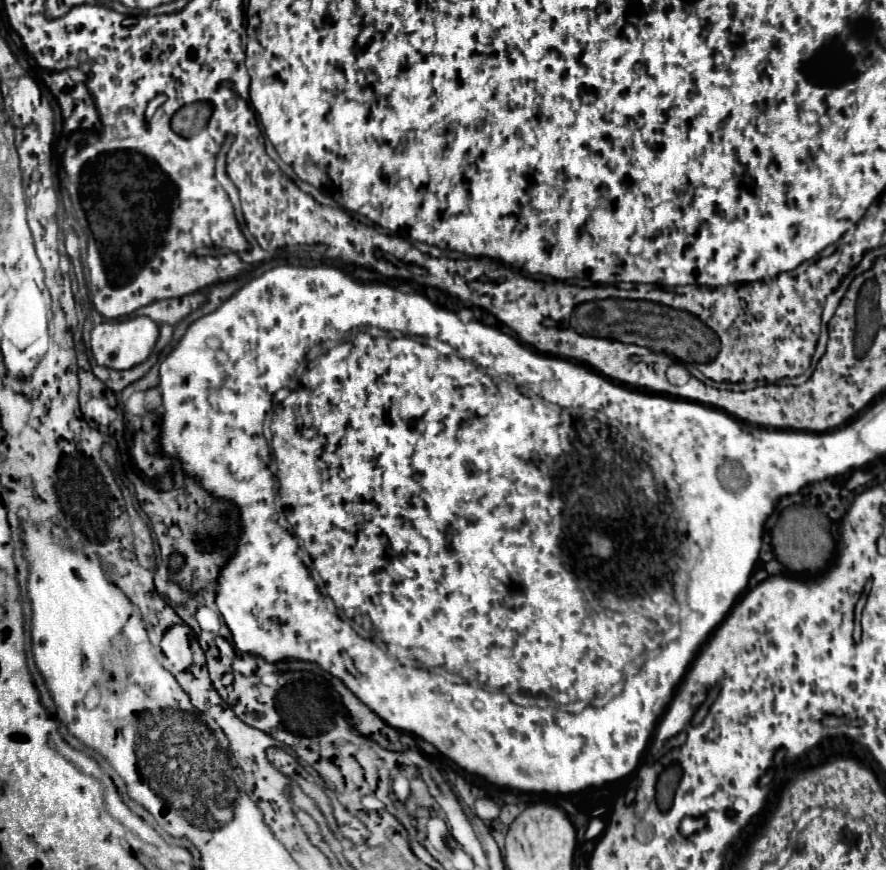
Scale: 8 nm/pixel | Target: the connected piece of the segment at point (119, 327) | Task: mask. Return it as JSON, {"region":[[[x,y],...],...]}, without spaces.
{"region":[[[129,317],[121,321],[103,321],[91,331],[90,351],[95,361],[111,369],[131,369],[143,363],[157,341],[159,327],[149,317]]]}

